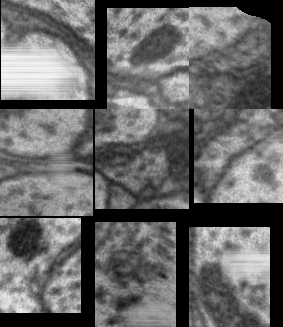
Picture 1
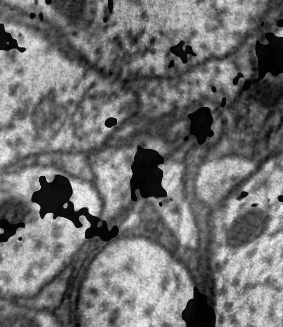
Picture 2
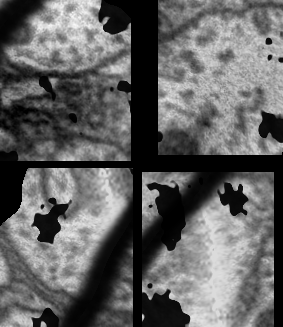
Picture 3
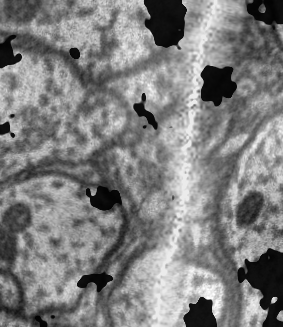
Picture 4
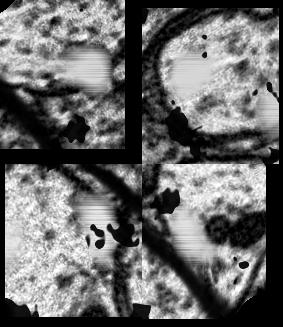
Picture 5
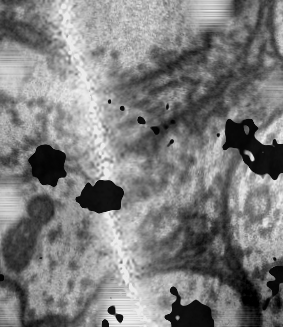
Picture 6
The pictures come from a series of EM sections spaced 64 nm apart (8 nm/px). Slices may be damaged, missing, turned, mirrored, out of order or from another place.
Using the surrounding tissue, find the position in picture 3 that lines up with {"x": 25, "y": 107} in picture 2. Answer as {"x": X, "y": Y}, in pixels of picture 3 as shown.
{"x": 186, "y": 280}

